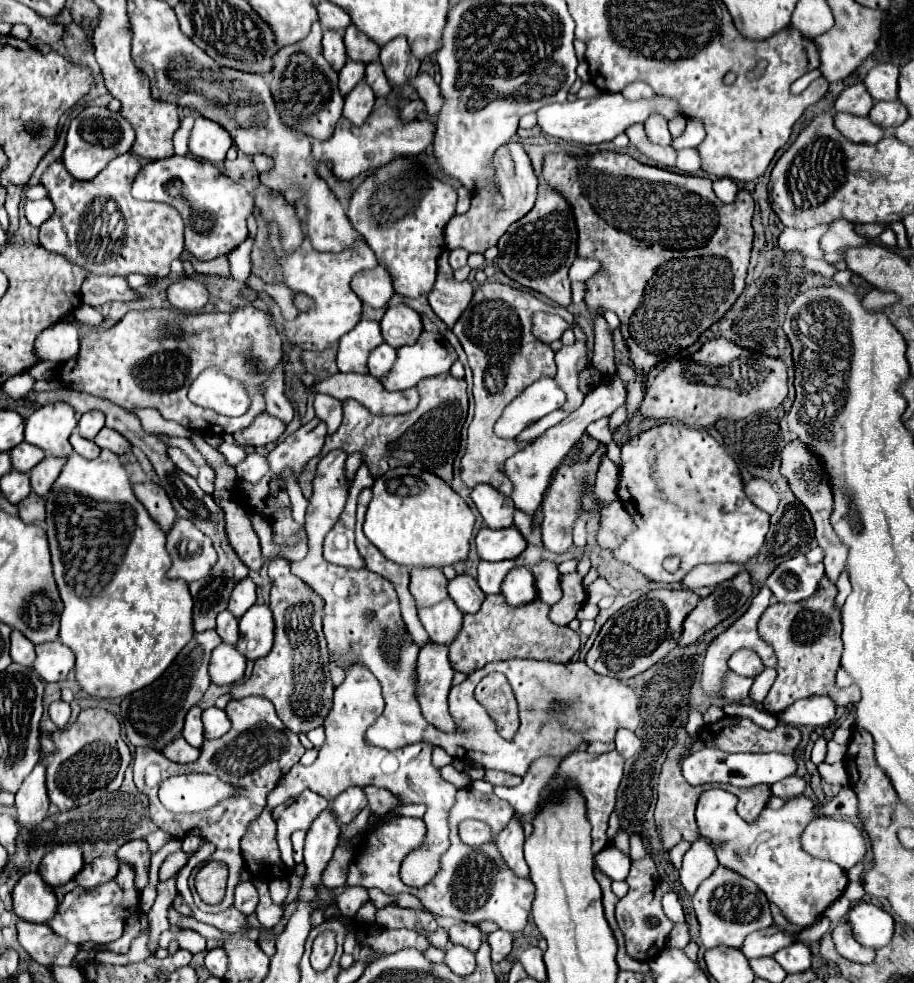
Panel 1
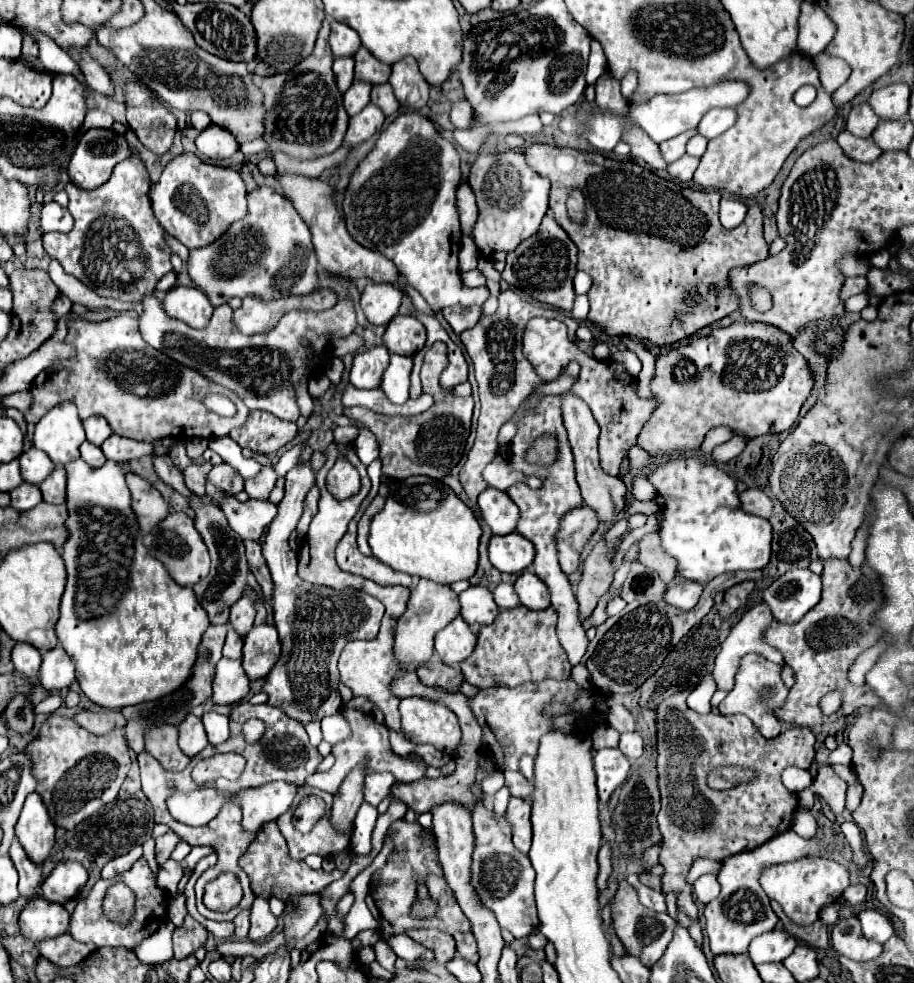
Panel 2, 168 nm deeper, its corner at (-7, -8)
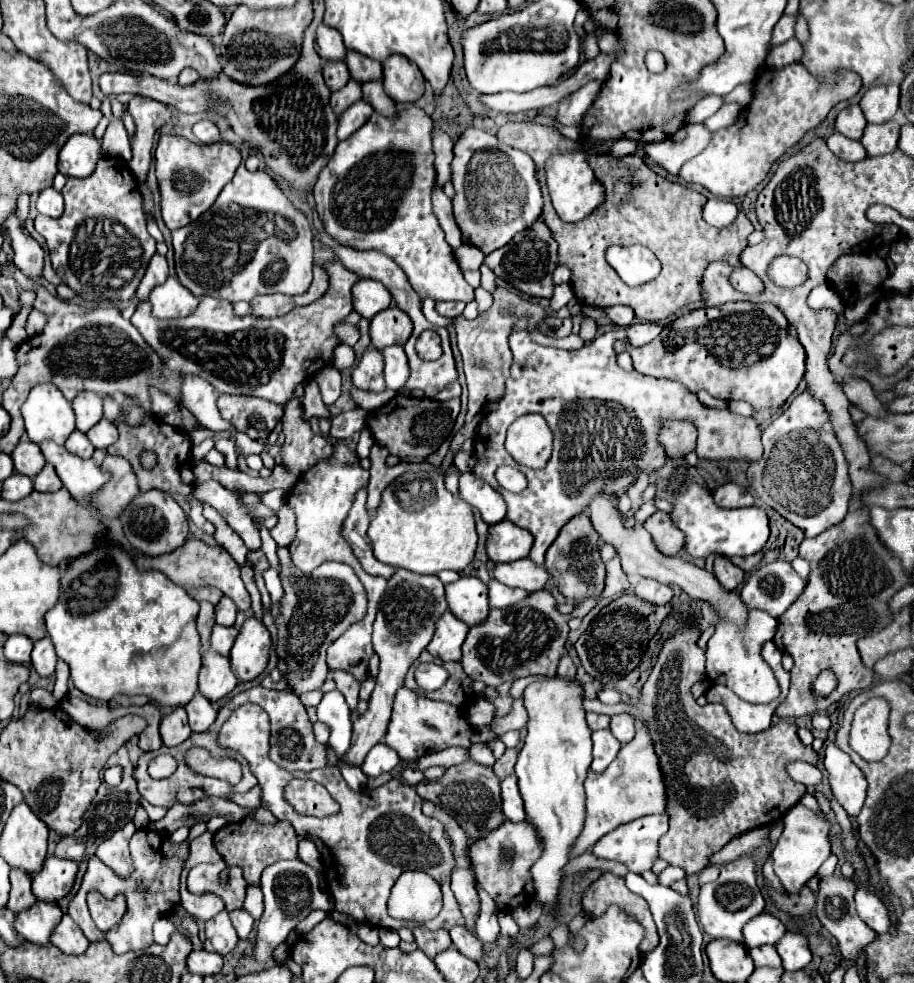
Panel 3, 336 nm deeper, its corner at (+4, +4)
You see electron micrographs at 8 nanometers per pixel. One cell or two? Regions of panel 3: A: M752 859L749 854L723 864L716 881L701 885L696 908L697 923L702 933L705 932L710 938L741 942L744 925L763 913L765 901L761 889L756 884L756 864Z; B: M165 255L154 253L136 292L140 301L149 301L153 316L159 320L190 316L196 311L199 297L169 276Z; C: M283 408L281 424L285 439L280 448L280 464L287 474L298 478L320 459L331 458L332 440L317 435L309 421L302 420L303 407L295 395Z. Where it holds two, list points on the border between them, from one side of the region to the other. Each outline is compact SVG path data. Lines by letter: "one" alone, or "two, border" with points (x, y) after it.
A: one
B: two, border (169, 277), (149, 292), (147, 300)
C: one

